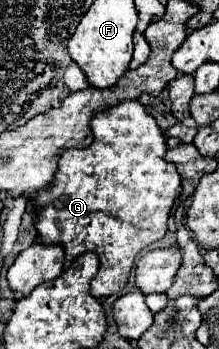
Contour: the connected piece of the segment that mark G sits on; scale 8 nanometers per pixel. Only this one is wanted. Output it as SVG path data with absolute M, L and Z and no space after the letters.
M126 100L114 108L98 112L92 118L90 128L94 142L88 148L66 150L60 156L54 186L46 192L46 202L36 202L36 228L44 244L62 244L66 252L64 268L68 268L74 258L88 250L98 254L100 270L98 276L94 276L90 282L90 290L96 298L104 298L124 288L138 252L166 234L166 222L182 186L174 164L164 160L168 150L166 136L162 134L154 116L150 116L138 100Z

